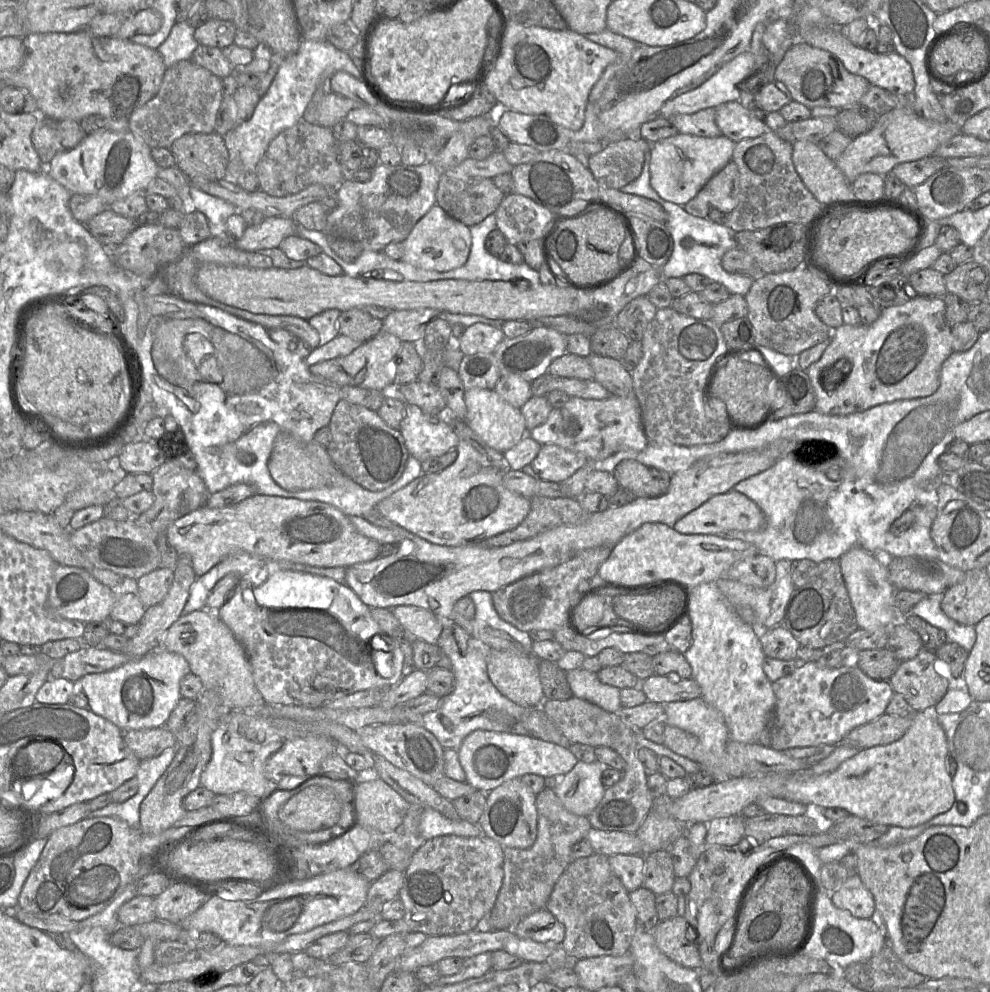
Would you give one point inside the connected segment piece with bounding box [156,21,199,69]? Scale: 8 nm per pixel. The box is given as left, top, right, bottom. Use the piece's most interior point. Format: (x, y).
(180, 44)

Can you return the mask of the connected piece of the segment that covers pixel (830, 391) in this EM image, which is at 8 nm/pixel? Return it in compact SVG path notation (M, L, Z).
M917 295L904 304L883 308L881 310L879 318L872 324L861 324L854 326L844 323L838 328L832 330L830 337L830 344L824 351L823 355L817 362L813 363L806 370L808 376L810 377L816 396L815 410L826 415L844 416L856 412L861 412L873 406L883 403L893 402L897 400L928 397L934 394L938 389L940 384L940 373L942 365L944 361L952 354L952 352L953 352L952 327L946 320L946 303L944 297L926 297Z

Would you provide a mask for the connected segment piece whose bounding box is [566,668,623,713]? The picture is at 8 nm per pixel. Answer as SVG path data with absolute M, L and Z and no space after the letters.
M578 668L566 671L566 679L575 697L590 701L608 712L618 713L623 707L621 690L602 683L597 673Z

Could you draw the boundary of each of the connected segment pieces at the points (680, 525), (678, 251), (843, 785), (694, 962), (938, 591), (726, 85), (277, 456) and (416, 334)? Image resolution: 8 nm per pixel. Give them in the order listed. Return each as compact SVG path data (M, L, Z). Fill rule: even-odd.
M731 489L715 495L695 510L679 519L673 526L681 534L713 534L725 536L729 531L756 531L766 526L766 517L759 506L746 495Z
M647 151L641 175L620 190L624 193L642 196L659 203L668 215L666 226L673 238L674 248L671 257L662 267L663 278L683 278L692 273L701 274L712 282L725 286L730 296L734 294L745 296L750 290L754 279L738 273L729 273L724 270L721 264L723 255L738 246L735 240L736 232L728 226L711 221L709 218L692 216L684 210L683 206L661 198L651 187L649 164L650 151Z
M917 712L907 732L894 743L861 749L830 773L790 774L782 798L820 809L842 808L850 816L888 827L916 827L954 804L952 778L946 770L948 756L946 735L936 715Z
M676 916L660 921L652 933L658 949L672 961L687 968L702 970L697 931L685 917Z
M887 557L885 565L896 590L919 591L927 596L941 597L965 576L965 571L932 557Z
M749 51L743 52L696 89L667 101L660 110L660 116L670 119L676 114L693 114L727 102L739 101L741 85L755 72L755 57Z
M286 431L280 432L275 438L268 470L272 479L288 491L334 488L335 475L343 474L332 462L326 447L312 441L303 443Z
M424 308L413 310L390 310L383 320L383 331L397 336L402 342L421 346L427 324L441 311Z

